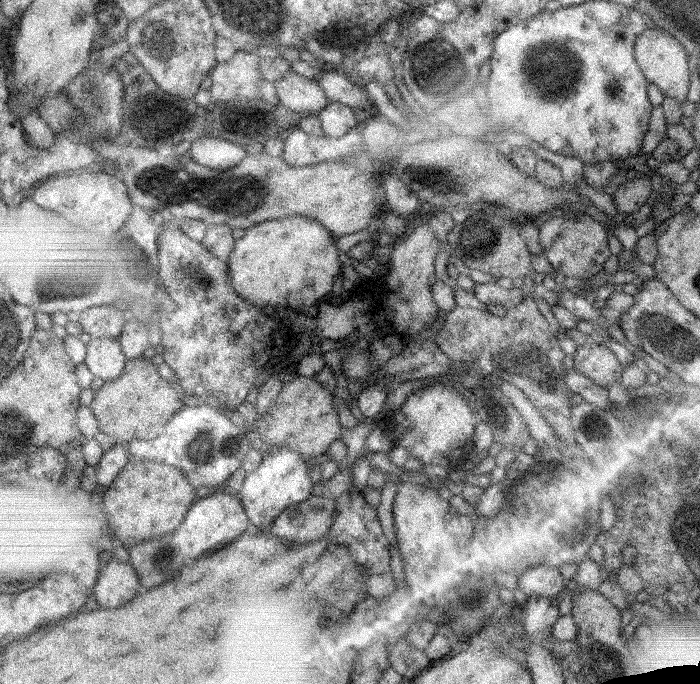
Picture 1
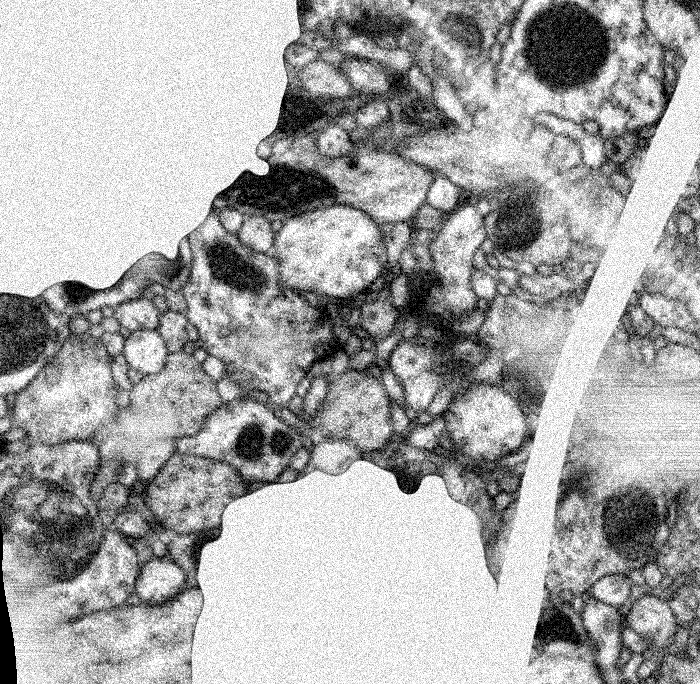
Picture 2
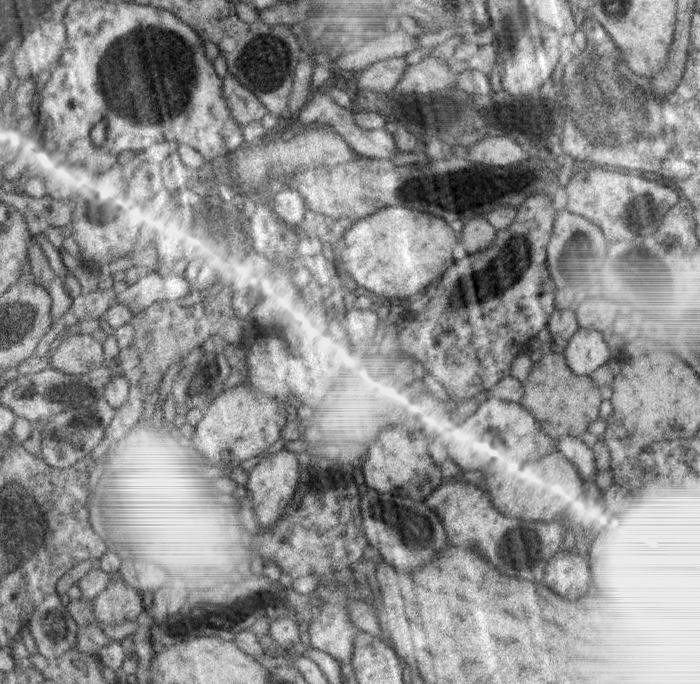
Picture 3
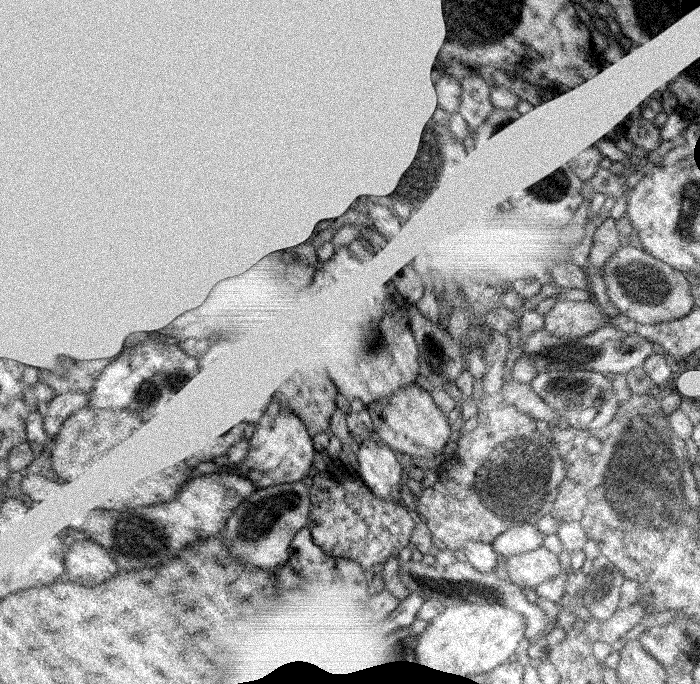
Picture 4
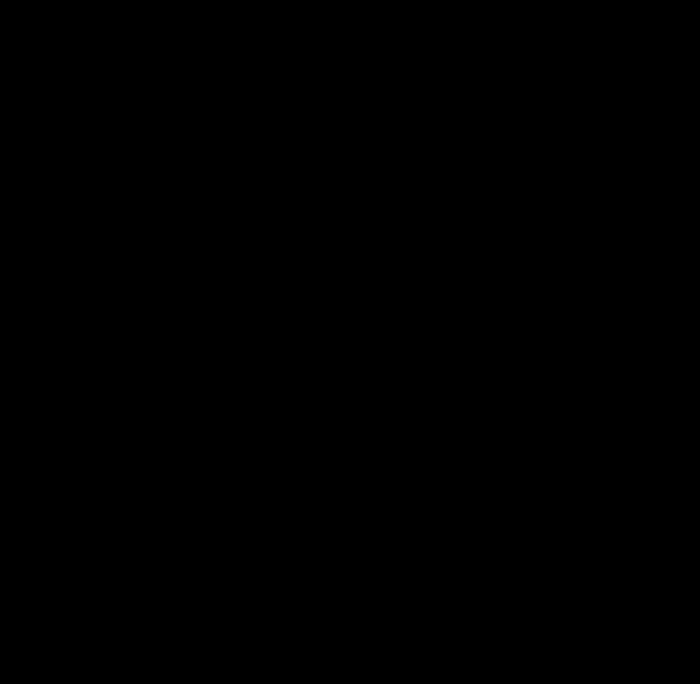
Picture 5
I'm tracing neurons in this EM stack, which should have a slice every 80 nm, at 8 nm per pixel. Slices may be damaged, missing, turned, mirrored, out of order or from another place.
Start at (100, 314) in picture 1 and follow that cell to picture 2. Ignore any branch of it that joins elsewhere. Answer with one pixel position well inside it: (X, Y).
(141, 314)

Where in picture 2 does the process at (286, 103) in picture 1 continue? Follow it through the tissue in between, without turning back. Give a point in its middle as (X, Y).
(321, 79)

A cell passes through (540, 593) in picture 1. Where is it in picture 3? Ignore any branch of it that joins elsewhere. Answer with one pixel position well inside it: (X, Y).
(144, 576)

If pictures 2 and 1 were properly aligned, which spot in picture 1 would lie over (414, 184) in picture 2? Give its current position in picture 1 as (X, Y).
(375, 191)

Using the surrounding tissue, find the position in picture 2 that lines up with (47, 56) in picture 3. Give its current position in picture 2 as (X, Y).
(660, 24)

